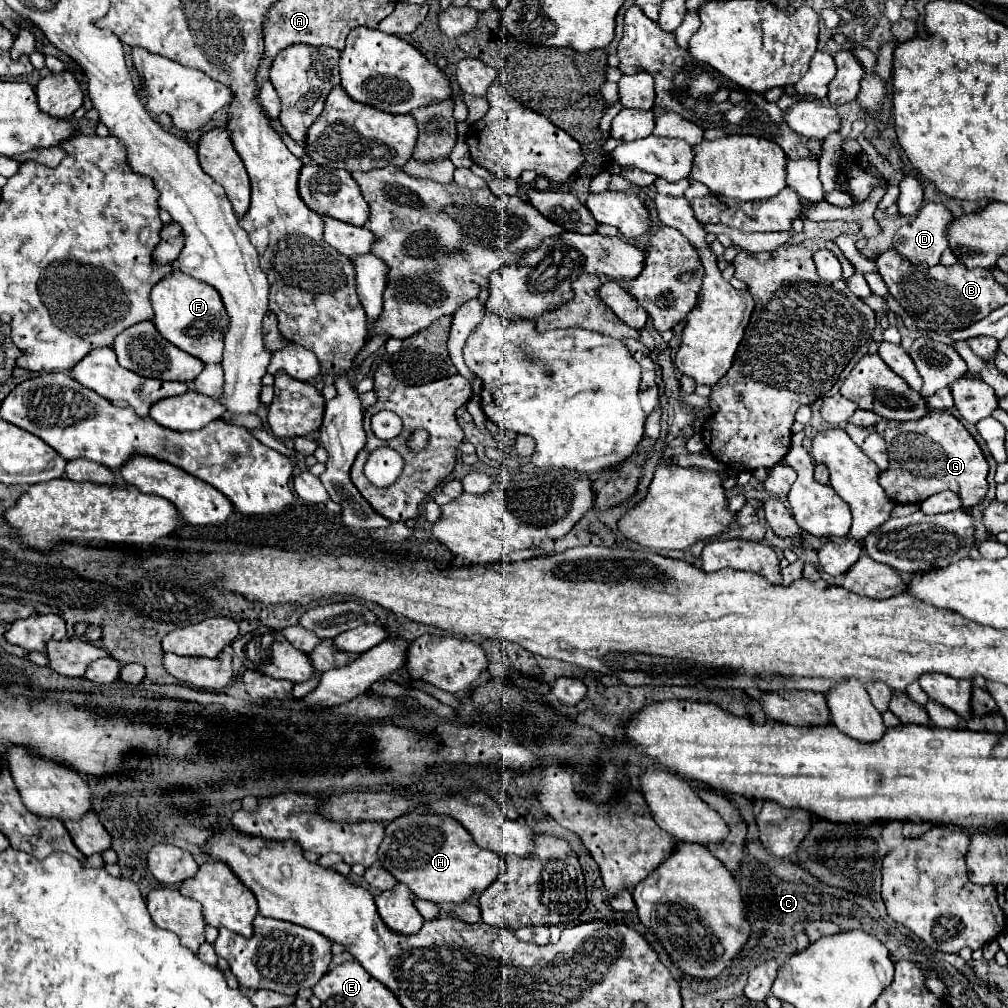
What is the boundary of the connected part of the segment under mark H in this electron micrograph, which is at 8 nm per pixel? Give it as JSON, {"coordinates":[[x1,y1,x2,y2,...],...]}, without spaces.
{"coordinates":[[406,814,392,820,386,826,386,870,402,884,410,888,416,898,430,900,436,904,444,902,464,902,476,892,486,890,504,870,504,860,492,850,478,848,472,836,450,816,434,816,434,814]]}

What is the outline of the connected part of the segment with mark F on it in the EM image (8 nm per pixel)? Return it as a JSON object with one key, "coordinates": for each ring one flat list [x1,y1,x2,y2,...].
{"coordinates":[[176,270,172,276,164,278,152,288,150,302,154,308,154,326,170,344,202,360,204,364,222,360,222,340,228,326,228,316,220,300,220,294,212,286,188,278,184,272]]}

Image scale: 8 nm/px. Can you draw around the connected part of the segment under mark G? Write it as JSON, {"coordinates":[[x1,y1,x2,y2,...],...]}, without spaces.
{"coordinates":[[930,412,924,418,908,422,882,420,876,424,876,430,888,444,890,462,888,470,880,472,878,484,892,502,918,504,944,490,960,494,964,508,972,508,984,500,988,492,988,462,976,440,950,412]]}

